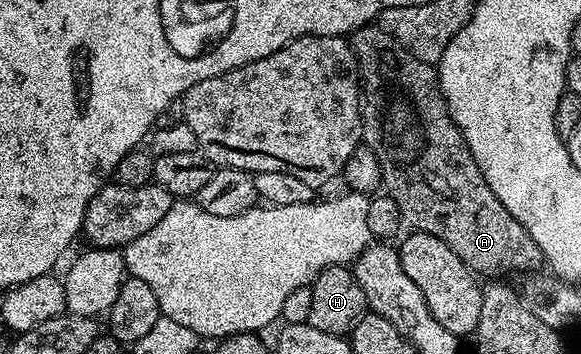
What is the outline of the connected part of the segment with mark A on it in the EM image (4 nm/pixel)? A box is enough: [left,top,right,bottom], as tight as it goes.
[351,24,542,276]

